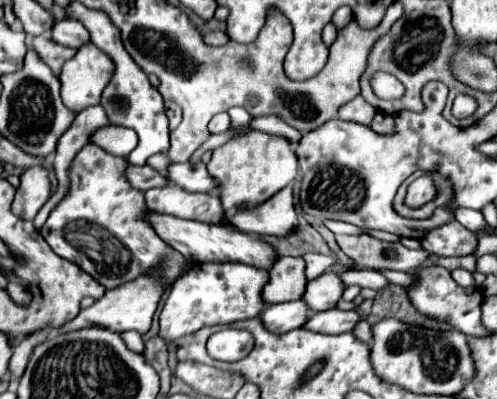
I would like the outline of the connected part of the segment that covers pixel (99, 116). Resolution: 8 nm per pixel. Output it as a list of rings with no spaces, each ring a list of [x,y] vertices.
[[[101,105],[91,106],[77,114],[73,123],[67,129],[67,133],[64,133],[60,137],[56,147],[55,157],[53,157],[53,171],[55,171],[59,189],[57,189],[57,193],[51,195],[51,199],[43,205],[43,209],[33,219],[35,227],[41,229],[45,225],[51,209],[63,199],[63,193],[67,193],[71,161],[75,159],[75,155],[79,153],[79,149],[89,143],[90,136],[101,125],[109,125],[105,110]]]

